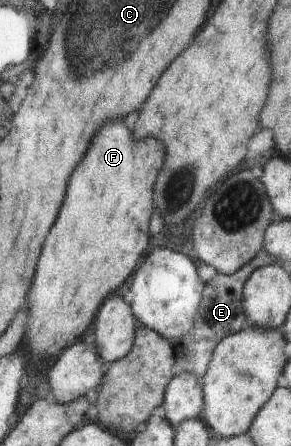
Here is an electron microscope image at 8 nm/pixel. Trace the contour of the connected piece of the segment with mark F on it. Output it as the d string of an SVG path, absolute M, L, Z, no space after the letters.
M139 111L128 115L126 123L110 123L98 139L94 139L94 147L90 147L90 155L82 159L82 167L74 171L74 179L70 179L70 195L66 195L66 207L62 207L62 215L58 215L58 227L50 231L50 239L46 239L46 251L42 251L42 263L38 263L38 279L34 279L34 287L30 289L30 321L28 321L28 341L38 355L60 355L60 351L69 347L86 331L92 323L96 311L102 301L116 291L136 269L140 249L144 245L148 223L154 211L152 191L158 177L158 171L164 163L164 143L160 139L134 139L132 129Z

